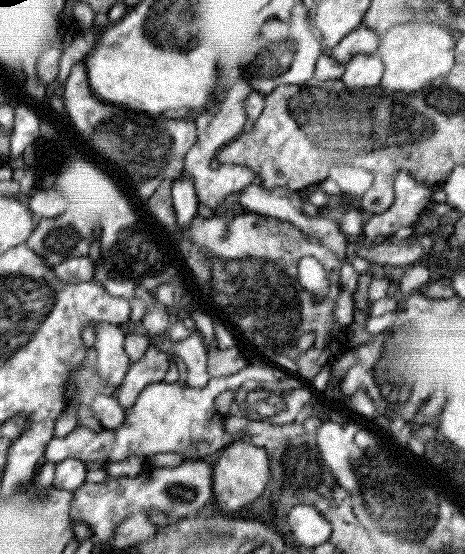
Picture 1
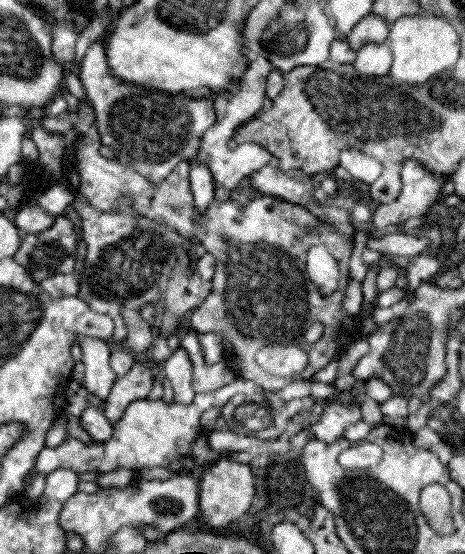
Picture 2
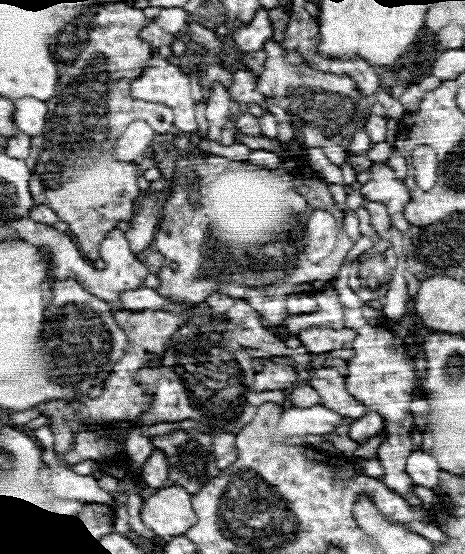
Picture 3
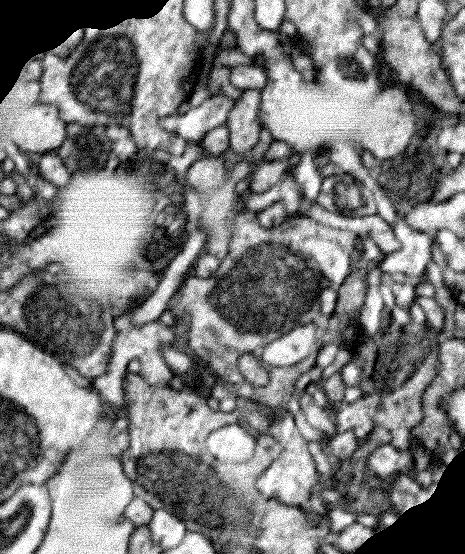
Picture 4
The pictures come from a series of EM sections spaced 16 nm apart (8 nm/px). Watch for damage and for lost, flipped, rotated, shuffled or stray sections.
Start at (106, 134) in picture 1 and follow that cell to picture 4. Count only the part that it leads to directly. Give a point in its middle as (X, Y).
(68, 316)

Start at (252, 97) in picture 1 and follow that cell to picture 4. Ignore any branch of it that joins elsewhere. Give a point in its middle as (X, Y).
(117, 445)

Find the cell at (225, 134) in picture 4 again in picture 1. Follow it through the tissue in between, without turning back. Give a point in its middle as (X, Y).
(136, 346)

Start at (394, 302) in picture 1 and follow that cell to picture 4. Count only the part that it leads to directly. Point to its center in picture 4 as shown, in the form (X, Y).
(352, 375)

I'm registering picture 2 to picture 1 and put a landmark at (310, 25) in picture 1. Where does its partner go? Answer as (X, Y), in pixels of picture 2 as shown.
(324, 9)

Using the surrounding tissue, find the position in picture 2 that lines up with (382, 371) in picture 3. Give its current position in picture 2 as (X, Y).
(154, 435)

